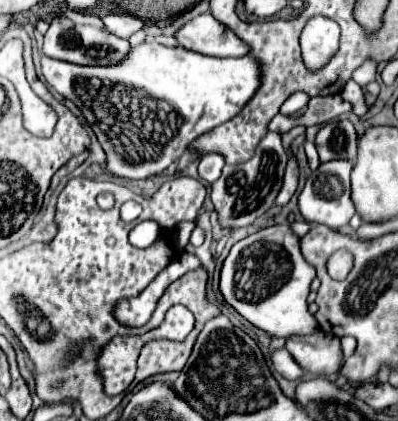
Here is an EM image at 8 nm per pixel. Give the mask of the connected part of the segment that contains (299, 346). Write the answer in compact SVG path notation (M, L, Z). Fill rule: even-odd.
M320 331L314 335L294 335L286 339L286 349L310 375L324 377L338 373L340 341L334 335Z

